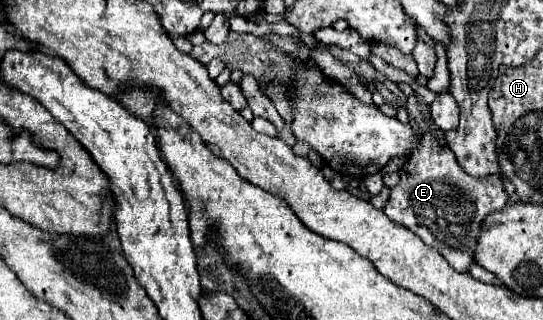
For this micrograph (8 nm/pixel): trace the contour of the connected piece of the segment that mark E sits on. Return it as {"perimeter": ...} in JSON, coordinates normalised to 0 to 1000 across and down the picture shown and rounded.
{"perimeter":[[[794,419],[775,425],[775,456],[735,531],[735,575],[720,588],[709,669],[716,688],[764,725],[786,769],[801,775],[838,844],[864,850],[875,819],[875,769],[890,688],[904,663],[930,650],[937,613],[919,550],[867,556],[823,456],[812,456]]]}

